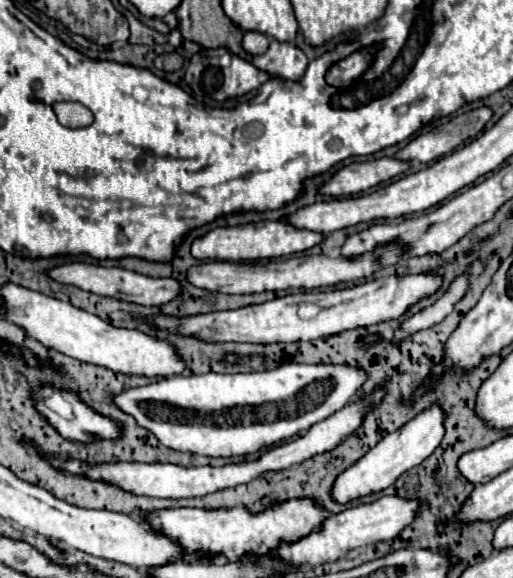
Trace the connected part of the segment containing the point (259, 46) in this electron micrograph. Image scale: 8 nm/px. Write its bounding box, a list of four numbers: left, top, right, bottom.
[243,30,269,56]

